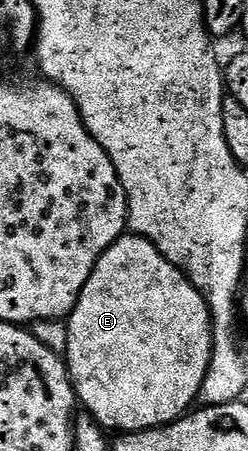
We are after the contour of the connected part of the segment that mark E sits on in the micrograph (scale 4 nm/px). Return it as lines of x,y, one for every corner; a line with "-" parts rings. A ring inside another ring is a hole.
124,234
98,259
73,312
68,317
66,328
67,350
64,359
70,370
70,382
74,385
75,397
80,401
81,407
83,404
86,407
83,409
93,416
103,429
119,428
117,430
119,433
129,434
147,432
149,428
163,428
174,420
181,420
191,411
190,403
198,400
204,374
210,365
210,352
214,349
214,327
210,325
210,308
204,302
202,295
194,289
190,279
179,268
172,266
172,262
165,260
160,250
156,250
156,246
143,236

